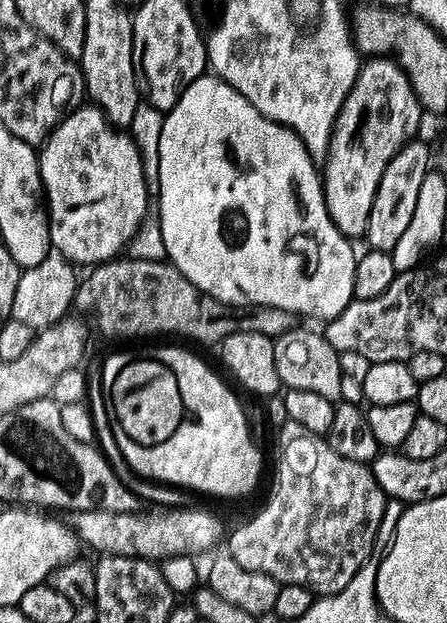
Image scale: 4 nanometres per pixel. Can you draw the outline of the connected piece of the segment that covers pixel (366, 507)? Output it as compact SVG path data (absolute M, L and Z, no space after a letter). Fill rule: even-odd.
M288 420L280 423L279 430L281 431L277 434L277 463L273 466L273 487L269 490L269 499L266 500L265 507L250 522L235 527L230 534L228 531L227 542L229 538L229 546L227 546L227 553L238 564L243 564L243 568L251 568L251 572L263 572L263 576L271 576L276 582L309 587L317 596L334 594L343 588L347 588L347 584L351 584L351 576L355 576L355 572L359 572L359 568L363 568L363 564L374 553L373 545L376 547L379 542L377 533L379 532L379 524L383 520L387 501L385 493L383 488L379 488L372 469L366 463L347 460L347 456L339 456L339 452L335 452L335 448L331 448L331 444L322 435L307 432L307 428L302 428L299 424Z

